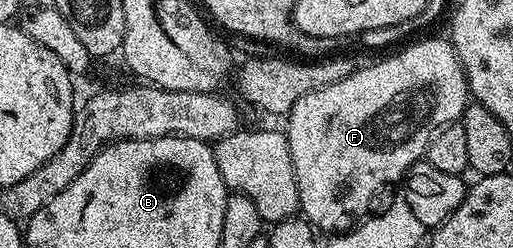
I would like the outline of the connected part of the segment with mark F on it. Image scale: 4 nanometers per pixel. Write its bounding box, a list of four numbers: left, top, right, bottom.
[284,37,471,232]

